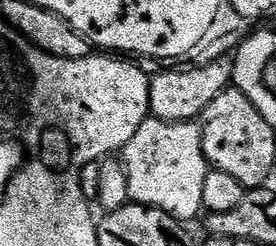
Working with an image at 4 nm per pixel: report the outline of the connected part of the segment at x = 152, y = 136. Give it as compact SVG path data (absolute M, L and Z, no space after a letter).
M149 117L122 151L128 195L135 203L160 209L181 223L193 222L203 212L203 184L210 171L204 154L203 130L195 122L164 121Z

